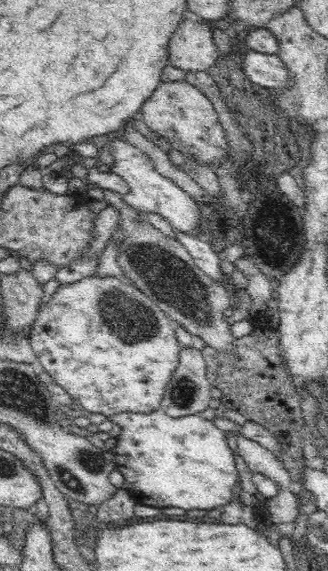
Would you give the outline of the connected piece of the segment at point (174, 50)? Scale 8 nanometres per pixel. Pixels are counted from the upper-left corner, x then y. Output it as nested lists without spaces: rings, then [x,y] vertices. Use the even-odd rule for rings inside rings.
[[[184,21],[174,31],[168,47],[169,64],[188,72],[206,72],[213,66],[220,51],[212,41],[212,31],[206,23]]]

